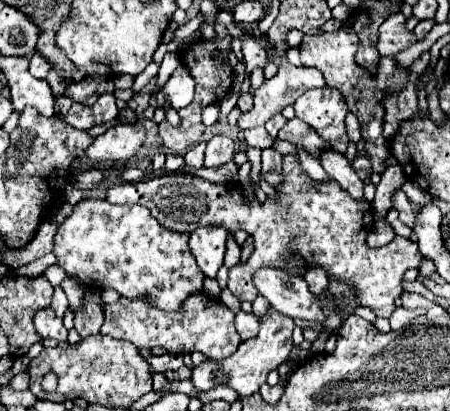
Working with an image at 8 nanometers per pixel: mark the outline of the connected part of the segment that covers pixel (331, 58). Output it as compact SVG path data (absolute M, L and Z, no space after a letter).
M335 30L335 32L323 32L323 34L315 34L315 36L305 36L301 46L299 46L299 54L301 54L301 62L303 66L313 66L317 70L321 70L321 74L327 80L327 86L337 88L343 98L347 100L347 106L357 112L361 128L363 128L363 140L367 144L367 154L371 158L373 170L377 174L381 174L385 170L383 160L387 156L387 150L383 146L385 138L383 138L383 118L385 118L385 108L383 102L387 98L387 94L393 92L401 92L405 88L405 84L409 82L409 68L403 68L397 64L395 58L381 58L377 72L371 74L367 68L359 66L355 62L355 54L357 54L357 36L353 36L351 32L345 30Z

